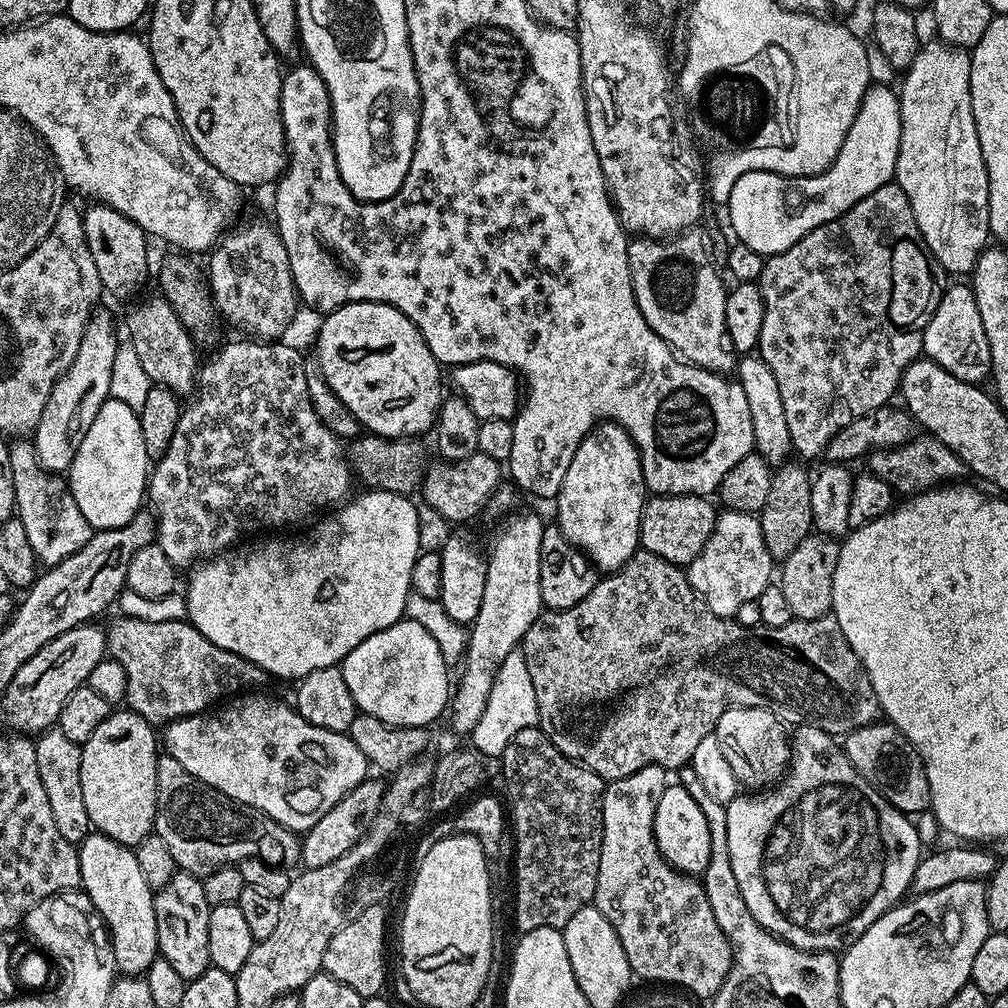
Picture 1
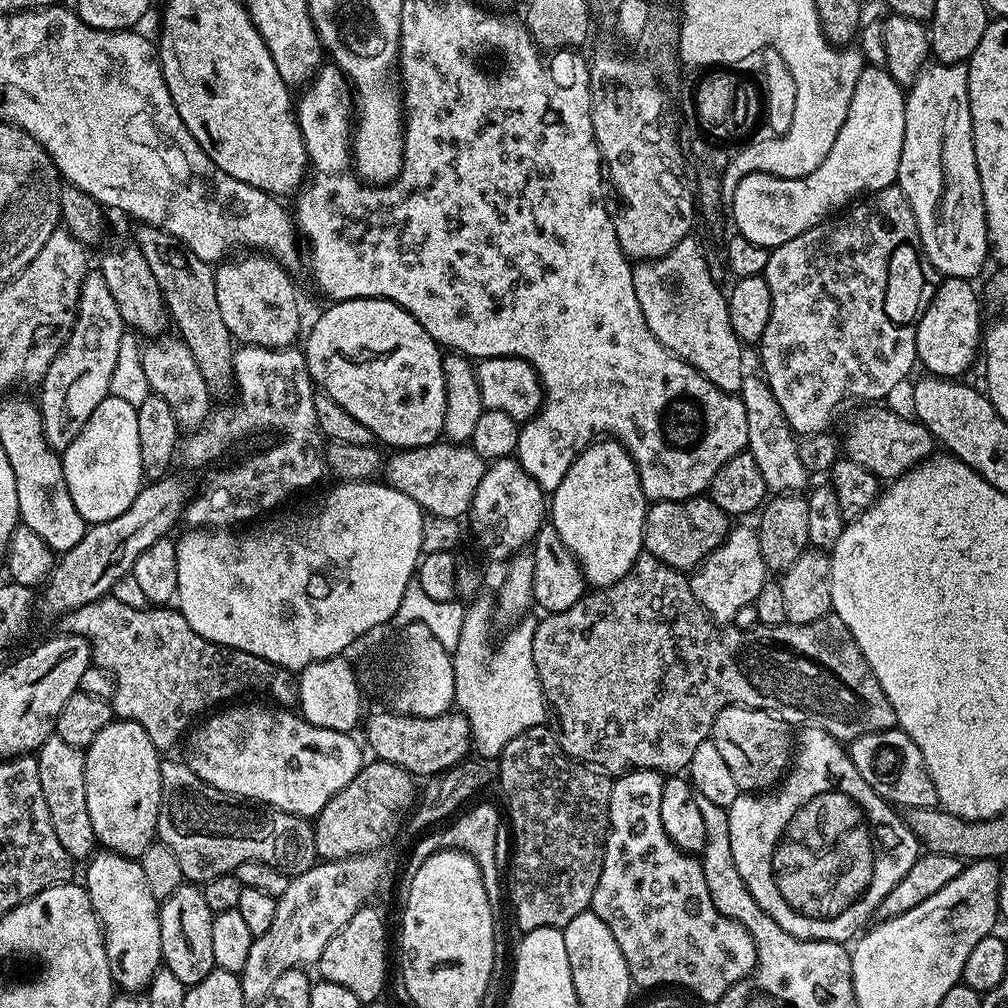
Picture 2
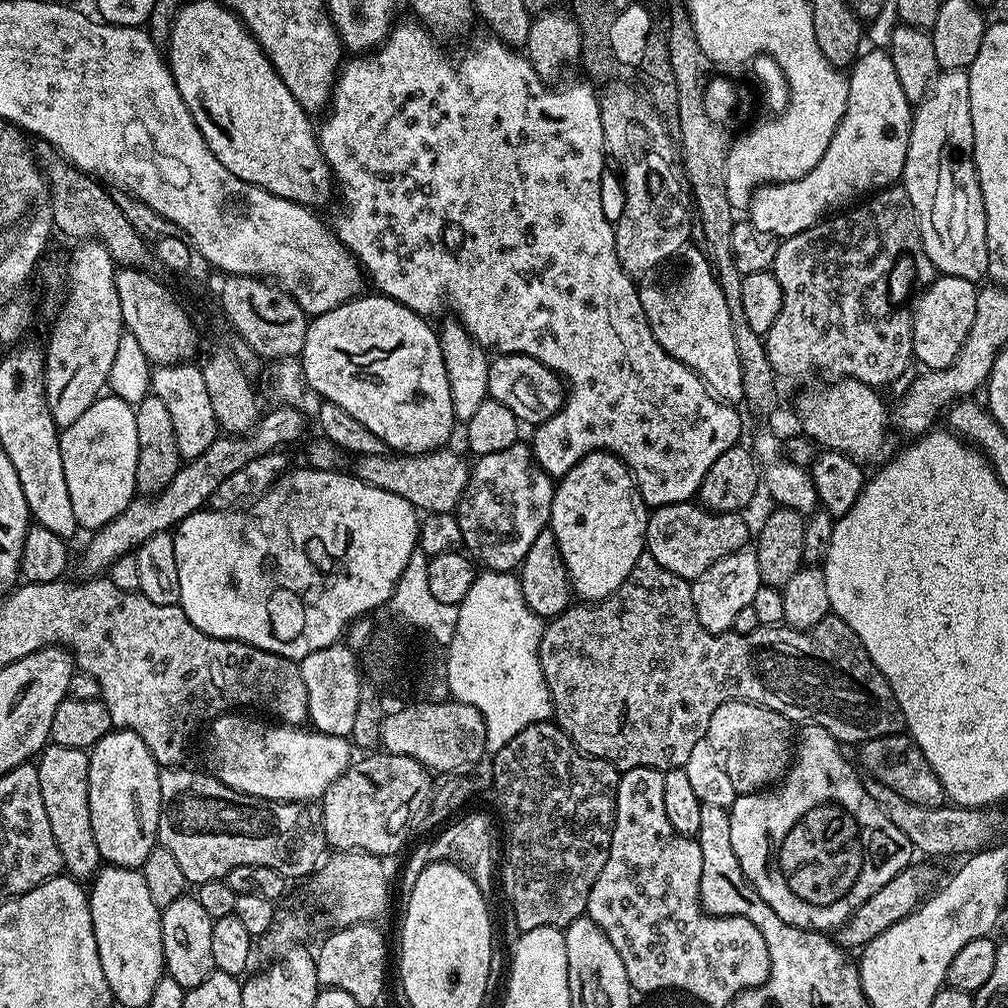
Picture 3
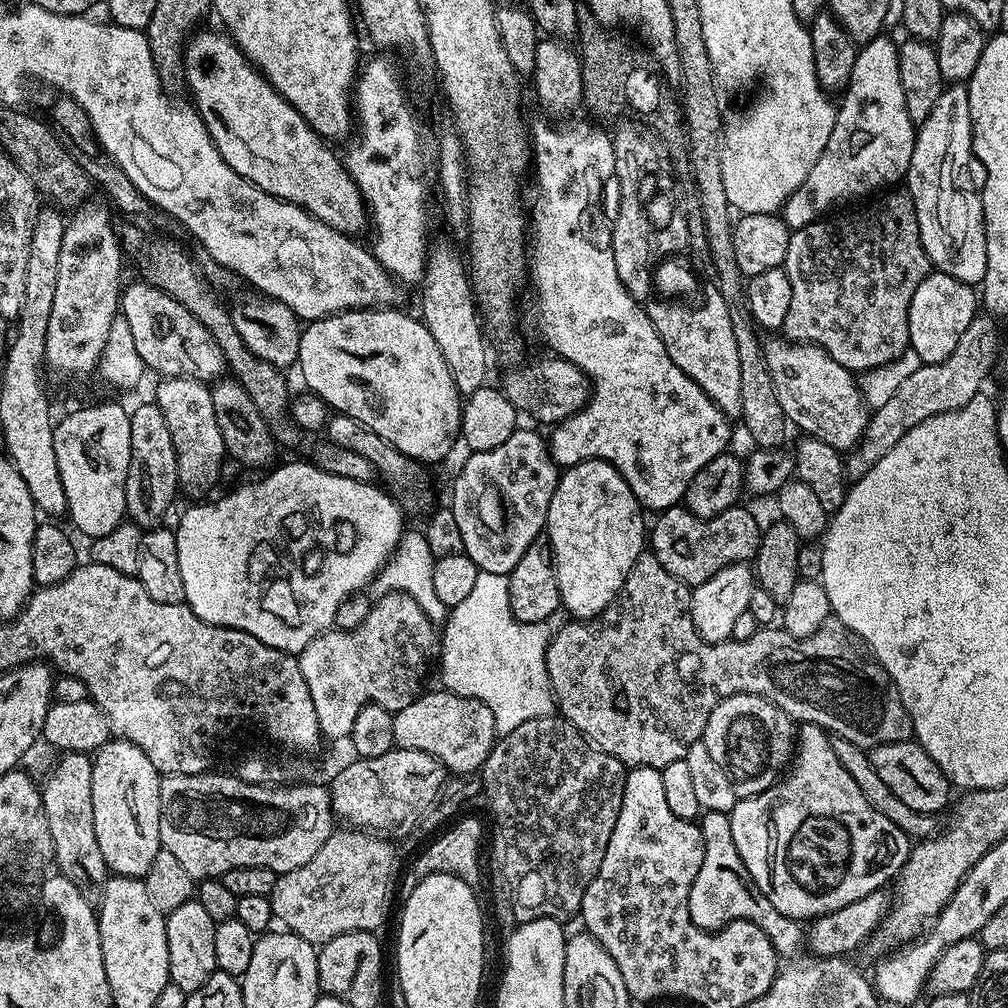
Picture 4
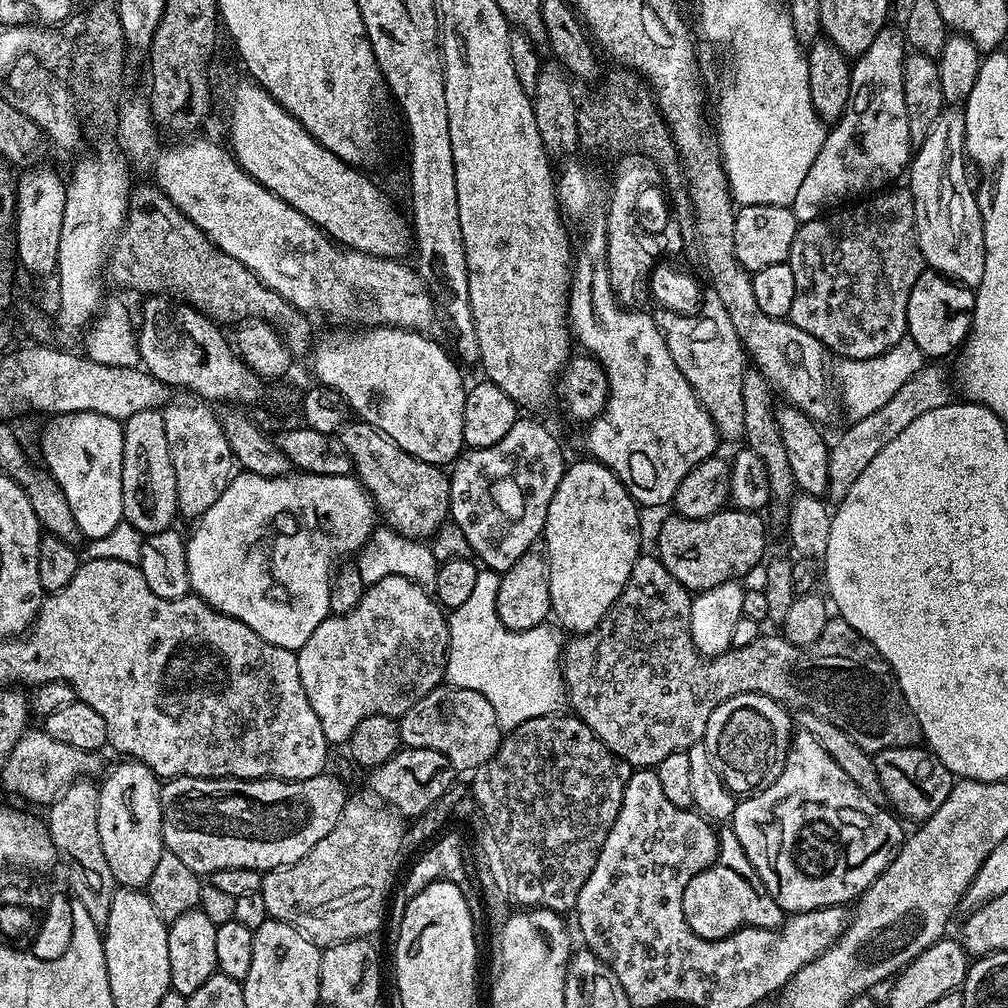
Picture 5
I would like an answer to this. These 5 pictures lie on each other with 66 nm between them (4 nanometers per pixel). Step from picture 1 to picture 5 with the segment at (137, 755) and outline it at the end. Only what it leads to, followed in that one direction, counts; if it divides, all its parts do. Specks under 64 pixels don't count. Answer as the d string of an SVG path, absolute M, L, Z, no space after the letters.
M131 758L120 763L124 764L109 767L98 784L98 838L102 838L102 854L106 854L106 866L110 866L117 885L143 889L166 850L160 805L162 784L145 764Z

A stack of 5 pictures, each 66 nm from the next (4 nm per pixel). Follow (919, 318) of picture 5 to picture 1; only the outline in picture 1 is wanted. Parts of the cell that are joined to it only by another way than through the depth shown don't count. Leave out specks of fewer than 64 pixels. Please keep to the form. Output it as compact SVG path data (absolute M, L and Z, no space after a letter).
M967 283L952 284L949 288L947 285L941 291L938 306L924 327L923 355L967 384L980 384L989 379L992 367L990 342L986 342L982 314L978 314L978 302Z

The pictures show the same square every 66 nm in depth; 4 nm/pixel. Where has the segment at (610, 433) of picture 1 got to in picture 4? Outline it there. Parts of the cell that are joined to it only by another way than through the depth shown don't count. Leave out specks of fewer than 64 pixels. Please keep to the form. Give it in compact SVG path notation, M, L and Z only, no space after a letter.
M587 460L581 464L575 464L559 477L553 497L550 499L546 535L552 543L552 562L556 566L560 602L563 611L569 612L569 617L578 620L591 620L592 617L598 616L602 610L606 610L606 606L610 606L612 599L619 594L620 587L626 582L634 562L646 548L646 520L644 524L644 516L646 516L645 509L641 508L638 498L634 498L634 490L630 490L626 478L622 478L622 474L618 474L618 470L613 464L608 464L604 460Z

